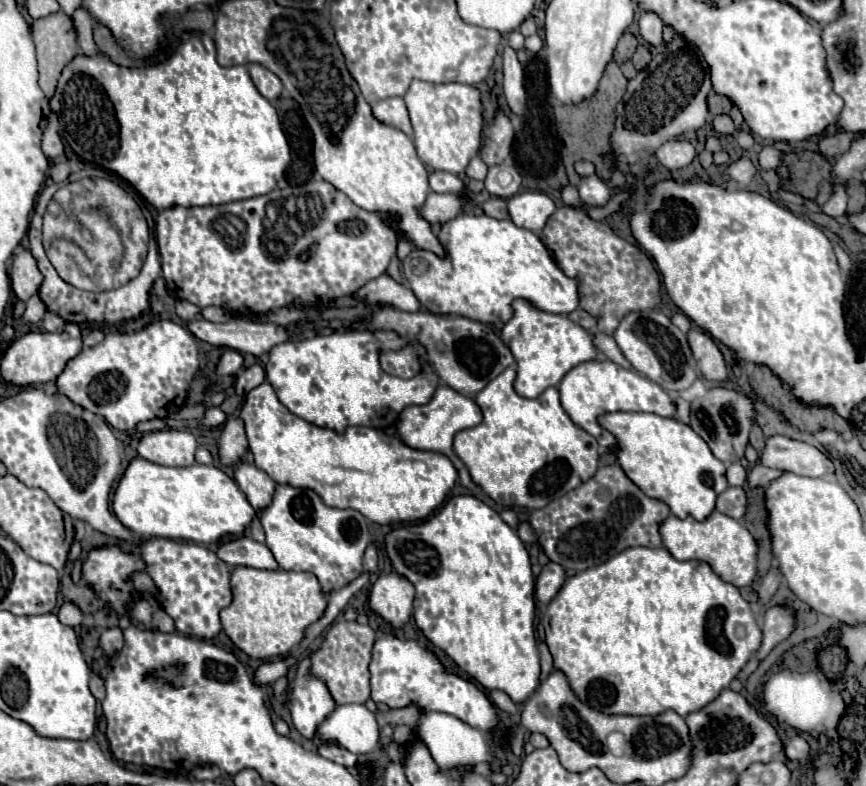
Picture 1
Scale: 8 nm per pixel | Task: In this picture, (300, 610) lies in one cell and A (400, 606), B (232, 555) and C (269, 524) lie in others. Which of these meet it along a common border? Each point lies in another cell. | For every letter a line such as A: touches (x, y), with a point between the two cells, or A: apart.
A: apart
B: touches (254, 567)
C: touches (311, 573)

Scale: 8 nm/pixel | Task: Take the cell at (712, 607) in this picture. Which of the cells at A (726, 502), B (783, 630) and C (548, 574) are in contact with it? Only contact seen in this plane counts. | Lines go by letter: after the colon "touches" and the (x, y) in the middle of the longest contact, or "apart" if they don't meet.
A: apart
B: touches (761, 638)
C: touches (557, 592)

